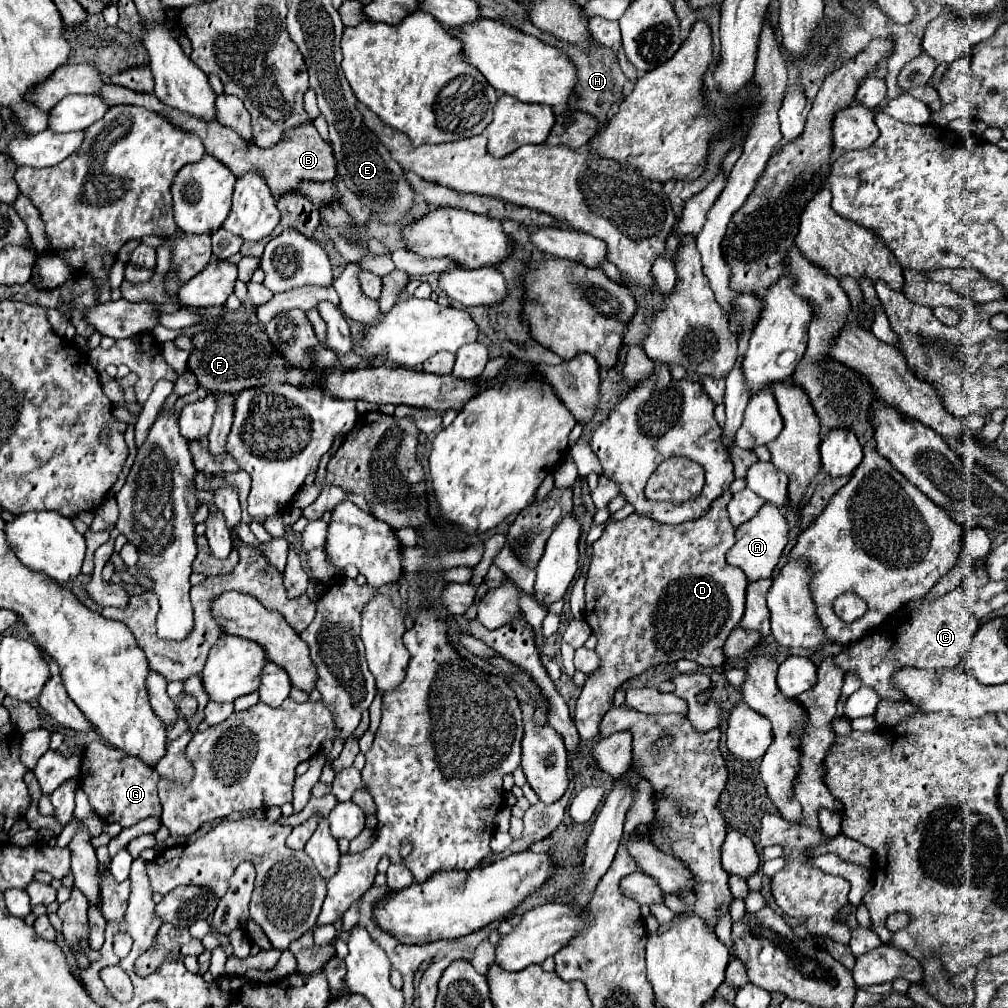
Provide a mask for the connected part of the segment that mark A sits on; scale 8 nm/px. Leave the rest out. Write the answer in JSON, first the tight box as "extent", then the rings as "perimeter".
{"extent":[727,503,789,581],"perimeter":[[[765,503],[753,519],[749,519],[747,523],[743,523],[737,529],[735,537],[737,537],[737,543],[727,553],[727,563],[733,567],[739,567],[747,575],[749,581],[767,579],[767,577],[771,577],[771,573],[789,541],[789,525],[787,525],[787,519],[781,515],[781,511],[775,505]]]}

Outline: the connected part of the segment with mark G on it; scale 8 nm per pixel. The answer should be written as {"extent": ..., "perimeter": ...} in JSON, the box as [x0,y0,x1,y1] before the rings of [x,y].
{"extent":[81,741,161,827],"perimeter":[[[93,741],[85,747],[81,759],[81,787],[89,795],[89,801],[95,813],[105,823],[121,823],[131,827],[147,817],[161,815],[161,803],[157,797],[157,779],[155,769],[147,767],[135,757],[125,757],[119,749],[105,745],[103,741]]]}

